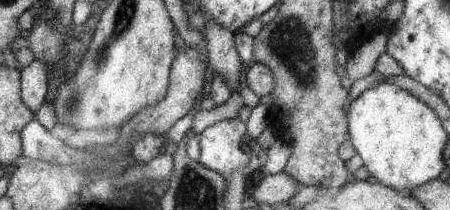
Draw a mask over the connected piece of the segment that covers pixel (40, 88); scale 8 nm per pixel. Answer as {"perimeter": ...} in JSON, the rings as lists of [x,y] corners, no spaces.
{"perimeter":[[[33,59],[30,65],[19,71],[19,83],[23,103],[34,114],[44,102],[47,91],[46,65],[38,59]]]}

